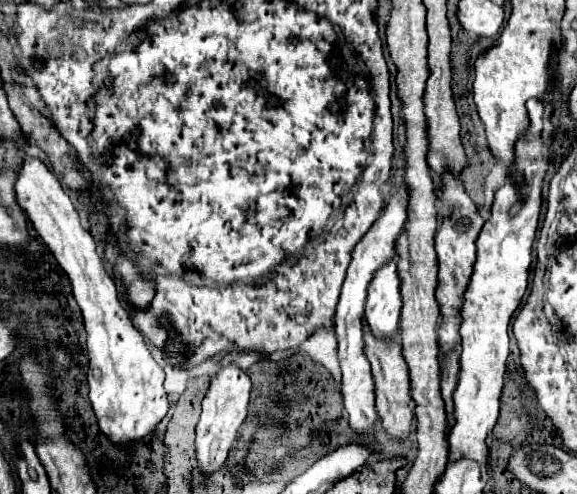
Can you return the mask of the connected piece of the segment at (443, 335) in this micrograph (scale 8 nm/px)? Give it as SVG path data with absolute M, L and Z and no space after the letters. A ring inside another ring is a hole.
M448 181L448 185L444 185L444 201L438 201L438 207L442 209L438 233L434 237L434 247L436 247L438 263L440 263L436 299L440 303L440 311L442 311L442 321L438 325L438 343L440 343L442 351L448 353L450 349L460 351L460 335L458 335L460 315L458 313L460 313L462 293L468 287L468 281L472 275L472 265L476 261L476 237L484 225L484 219L478 215L474 203L466 195L460 181ZM444 209L452 209L452 217L448 217L448 213L444 213Z

